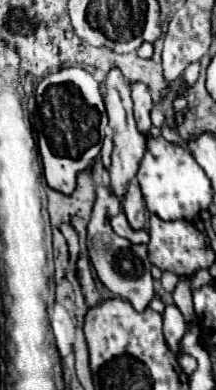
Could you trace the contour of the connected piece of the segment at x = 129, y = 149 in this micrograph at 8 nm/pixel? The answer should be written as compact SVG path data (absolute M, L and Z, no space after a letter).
M112 69L106 77L106 89L108 95L104 99L106 105L106 113L108 113L108 125L114 131L114 151L112 151L112 165L110 165L110 189L112 193L122 199L126 193L126 187L130 183L130 179L136 175L140 159L146 151L146 137L136 129L136 121L132 115L132 99L130 99L130 85L126 83L126 79L122 77L122 73L118 69Z

